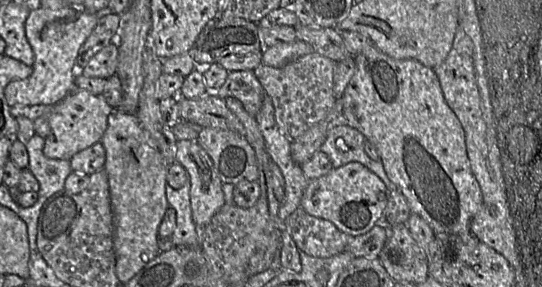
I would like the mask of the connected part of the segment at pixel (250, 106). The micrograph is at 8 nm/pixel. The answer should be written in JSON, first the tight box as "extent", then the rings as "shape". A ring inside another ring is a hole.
{"extent":[208,70,266,116],"shape":[[[253,70],[229,72],[224,84],[217,91],[208,91],[208,94],[222,99],[234,97],[253,116],[260,110],[266,95]]]}

